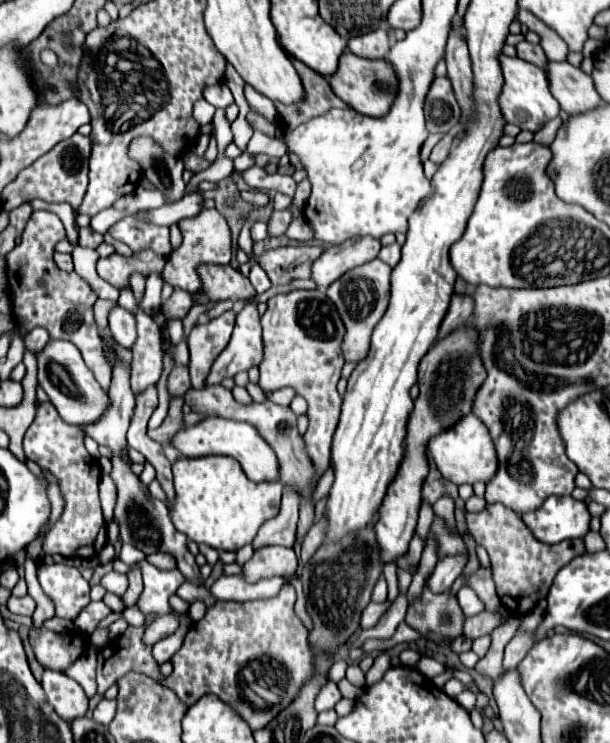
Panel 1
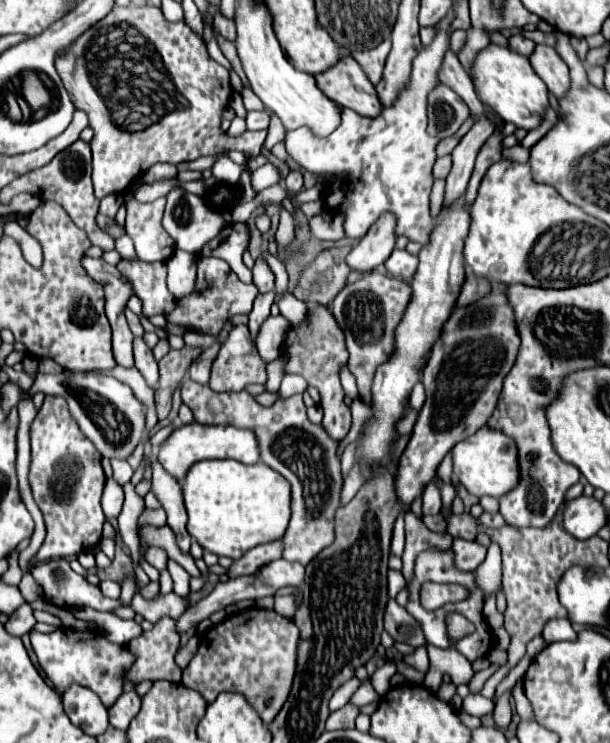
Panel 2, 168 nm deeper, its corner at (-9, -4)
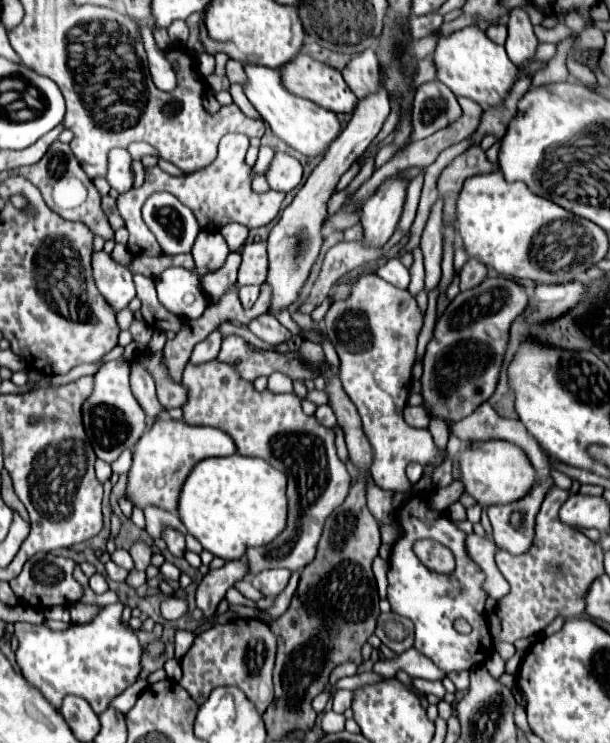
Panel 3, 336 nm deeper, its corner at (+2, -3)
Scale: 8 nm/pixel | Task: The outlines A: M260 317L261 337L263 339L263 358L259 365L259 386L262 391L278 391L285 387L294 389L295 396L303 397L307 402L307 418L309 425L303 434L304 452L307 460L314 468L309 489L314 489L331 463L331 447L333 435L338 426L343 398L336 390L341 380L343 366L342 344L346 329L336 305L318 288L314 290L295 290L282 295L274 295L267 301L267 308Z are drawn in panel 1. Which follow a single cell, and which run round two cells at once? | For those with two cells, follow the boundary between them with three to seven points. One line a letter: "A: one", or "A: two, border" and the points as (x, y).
A: one

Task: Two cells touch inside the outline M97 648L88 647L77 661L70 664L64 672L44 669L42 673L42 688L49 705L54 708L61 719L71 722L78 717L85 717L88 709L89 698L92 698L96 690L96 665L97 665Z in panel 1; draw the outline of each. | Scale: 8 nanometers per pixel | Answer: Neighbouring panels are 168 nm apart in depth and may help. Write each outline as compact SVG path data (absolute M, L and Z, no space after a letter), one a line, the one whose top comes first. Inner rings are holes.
M88 647L86 652L82 654L77 661L70 664L64 670L64 674L74 679L80 684L84 690L84 694L88 698L92 698L97 692L96 690L96 665L97 665L97 648Z
M44 669L41 684L46 700L61 719L71 722L78 717L85 717L89 698L78 682L63 672Z

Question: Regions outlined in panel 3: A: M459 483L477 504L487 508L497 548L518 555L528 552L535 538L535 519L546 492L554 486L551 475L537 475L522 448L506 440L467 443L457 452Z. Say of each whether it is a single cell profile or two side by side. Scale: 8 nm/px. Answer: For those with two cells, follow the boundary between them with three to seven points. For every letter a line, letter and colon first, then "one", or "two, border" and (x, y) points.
A: two, border (537, 475), (535, 482), (518, 499), (486, 507)

